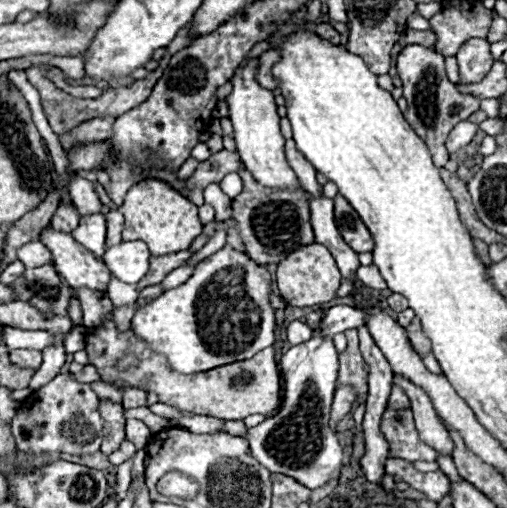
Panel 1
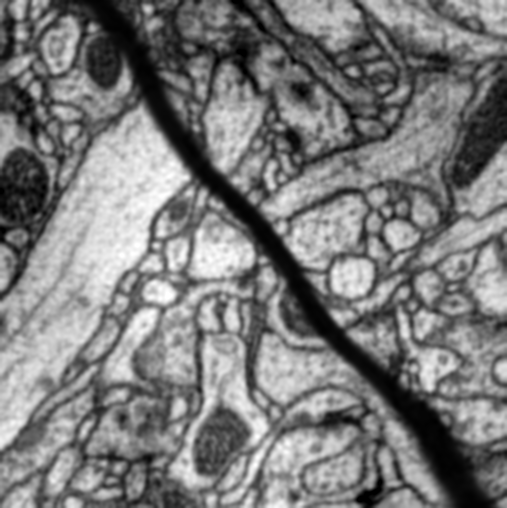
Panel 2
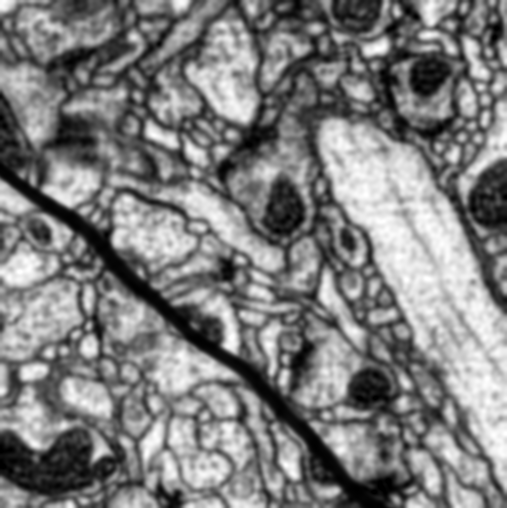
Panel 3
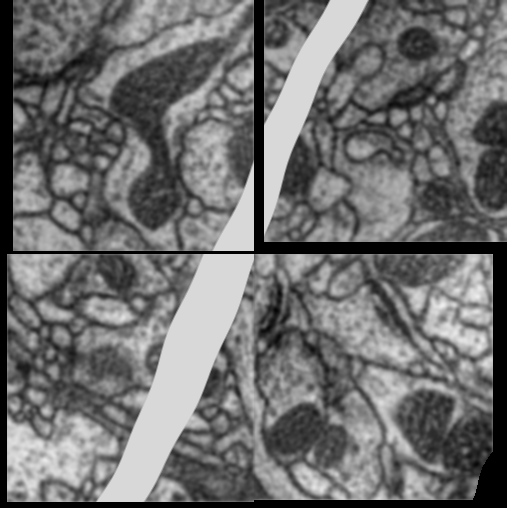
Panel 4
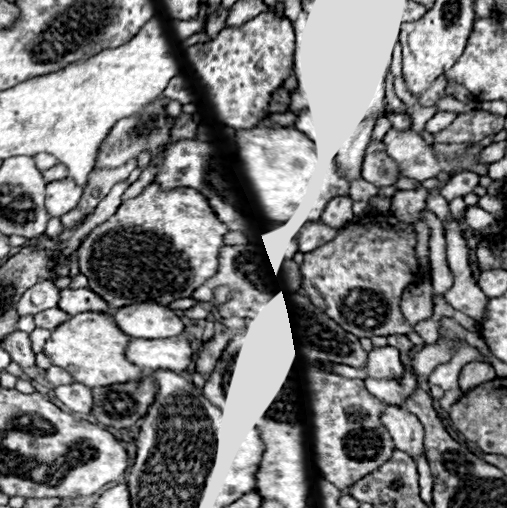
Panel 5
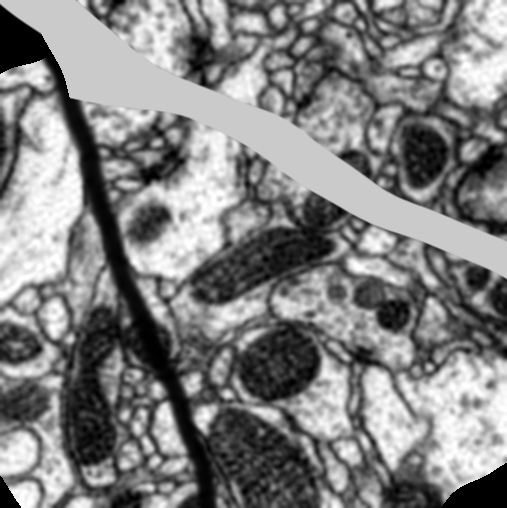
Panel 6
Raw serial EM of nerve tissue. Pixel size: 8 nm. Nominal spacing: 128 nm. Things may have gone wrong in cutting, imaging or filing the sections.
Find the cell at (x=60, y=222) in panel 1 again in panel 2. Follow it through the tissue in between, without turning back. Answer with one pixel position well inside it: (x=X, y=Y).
(x=424, y=215)

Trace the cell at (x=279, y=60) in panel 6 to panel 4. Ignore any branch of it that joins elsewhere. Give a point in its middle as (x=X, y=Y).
(x=25, y=312)

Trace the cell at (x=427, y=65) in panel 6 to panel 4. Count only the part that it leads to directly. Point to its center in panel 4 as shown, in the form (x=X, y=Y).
(x=104, y=470)

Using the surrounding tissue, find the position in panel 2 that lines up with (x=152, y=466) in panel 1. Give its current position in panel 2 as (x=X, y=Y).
(x=377, y=450)

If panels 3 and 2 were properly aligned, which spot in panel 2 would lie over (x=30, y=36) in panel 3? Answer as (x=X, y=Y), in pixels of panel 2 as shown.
(x=454, y=37)

